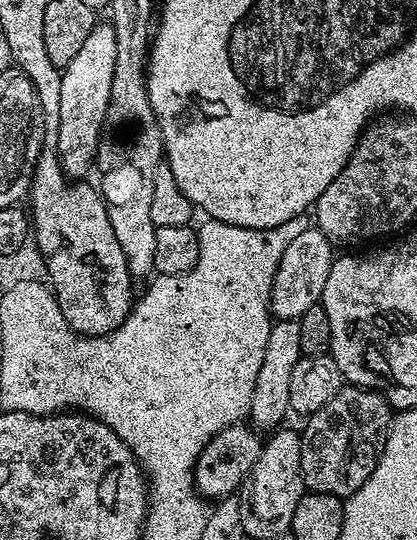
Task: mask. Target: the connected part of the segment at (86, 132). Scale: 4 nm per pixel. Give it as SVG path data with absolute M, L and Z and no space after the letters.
M99 21L92 32L88 32L88 40L84 40L84 48L76 52L72 64L62 70L60 80L60 124L56 135L56 149L58 163L71 180L86 176L98 154L102 125L105 127L108 122L115 72L116 32L109 21Z

